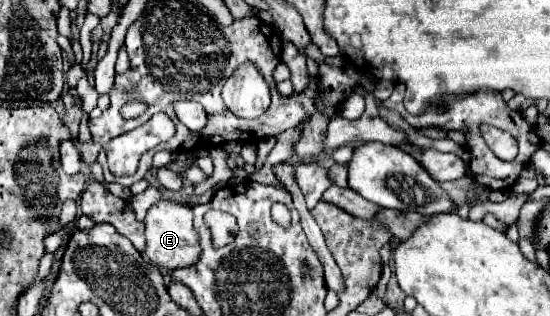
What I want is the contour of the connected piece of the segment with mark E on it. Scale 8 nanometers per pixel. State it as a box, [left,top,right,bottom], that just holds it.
[144,199,200,271]

